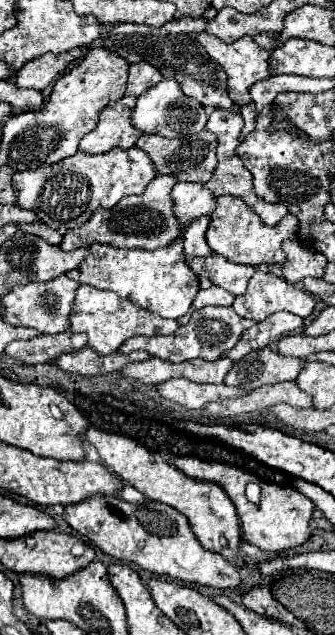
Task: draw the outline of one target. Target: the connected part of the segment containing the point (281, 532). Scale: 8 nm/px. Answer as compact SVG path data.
M224 464L224 472L226 478L214 478L218 486L222 486L222 490L228 494L228 498L234 502L238 518L240 518L240 530L242 530L242 538L262 550L268 552L278 552L278 550L290 550L296 548L300 544L304 544L312 530L308 526L310 518L312 518L312 500L308 500L306 496L302 496L298 490L284 484L274 484L274 482L266 482L266 480L258 480L260 488L262 488L262 496L260 496L260 504L252 504L246 500L244 496L244 486L248 482L254 482L254 476L250 476L250 472L244 472L236 466Z

